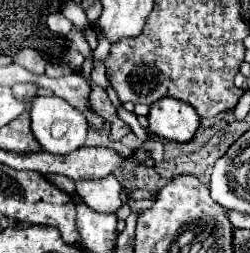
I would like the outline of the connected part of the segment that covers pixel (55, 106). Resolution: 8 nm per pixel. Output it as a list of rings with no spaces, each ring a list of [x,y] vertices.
[[[37,96],[33,100],[33,106],[31,106],[31,132],[33,132],[33,136],[37,138],[37,142],[41,144],[41,148],[45,152],[69,154],[69,152],[81,148],[85,144],[87,130],[89,130],[87,118],[77,108],[73,108],[67,100],[63,100],[59,96]]]

